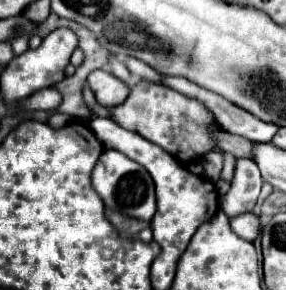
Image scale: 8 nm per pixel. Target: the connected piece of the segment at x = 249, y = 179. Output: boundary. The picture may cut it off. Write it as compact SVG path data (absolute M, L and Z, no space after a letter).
M237 159L235 179L231 183L231 189L223 195L223 201L221 201L223 211L229 217L251 213L259 193L261 193L259 167L251 159Z

